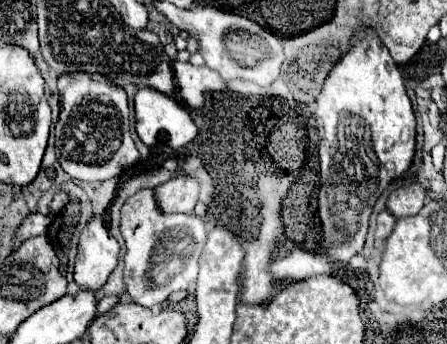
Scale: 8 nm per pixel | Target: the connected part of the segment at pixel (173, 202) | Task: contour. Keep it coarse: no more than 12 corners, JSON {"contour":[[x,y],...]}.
{"contour":[[176,176],[156,188],[162,212],[190,214],[200,182]]}

